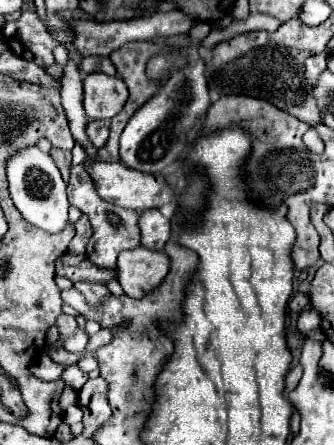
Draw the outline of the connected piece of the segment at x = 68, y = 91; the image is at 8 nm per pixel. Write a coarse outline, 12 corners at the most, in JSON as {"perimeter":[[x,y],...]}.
{"perimeter":[[66,48],[72,62],[60,80],[62,106],[74,140],[96,152],[84,134],[88,116],[82,108],[82,76],[76,68],[80,54]]}

